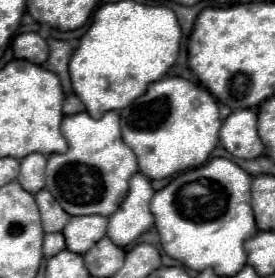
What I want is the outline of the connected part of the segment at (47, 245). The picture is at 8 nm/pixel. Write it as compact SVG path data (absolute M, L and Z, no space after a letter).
M48 233L44 237L44 257L54 257L54 253L60 253L64 249L64 235L62 233Z

